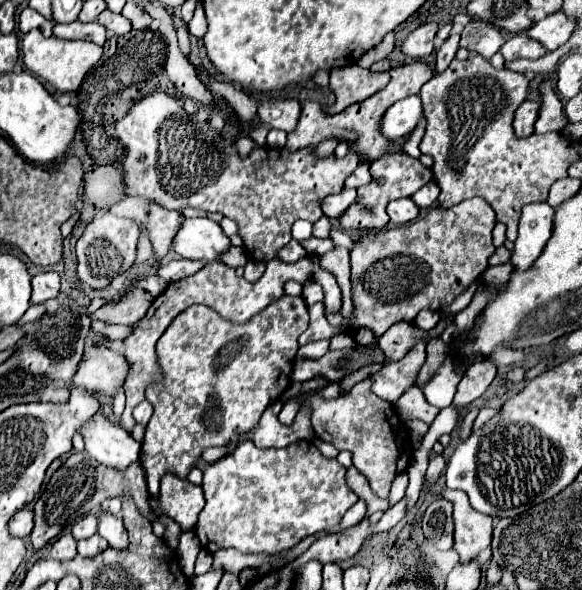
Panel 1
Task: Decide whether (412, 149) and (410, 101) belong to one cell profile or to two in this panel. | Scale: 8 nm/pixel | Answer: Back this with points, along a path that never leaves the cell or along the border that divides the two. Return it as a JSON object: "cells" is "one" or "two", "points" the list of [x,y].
{"cells":"two","points":[[402,142],[406,141],[406,139],[409,136],[411,136],[413,132],[415,132],[416,127],[422,121],[425,120]]}

